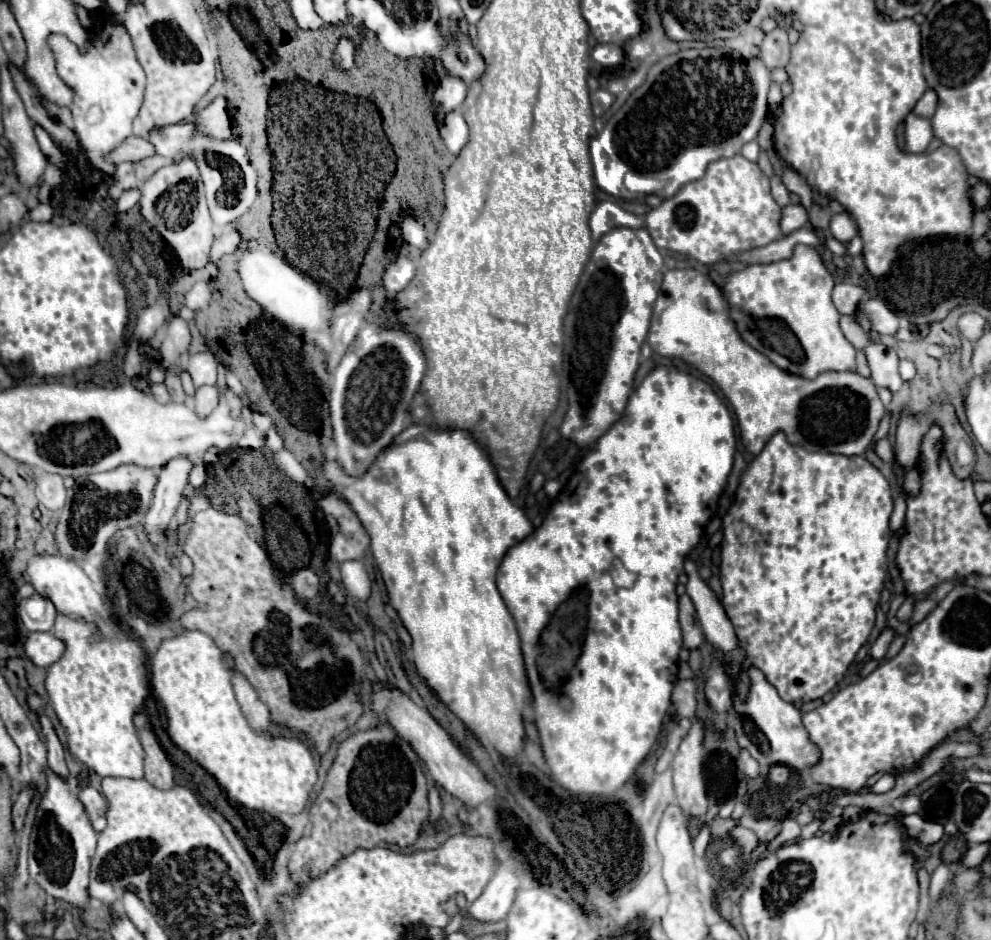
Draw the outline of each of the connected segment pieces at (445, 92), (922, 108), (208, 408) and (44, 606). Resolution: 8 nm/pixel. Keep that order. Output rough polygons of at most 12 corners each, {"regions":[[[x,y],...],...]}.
{"regions":[[[446,76],[434,100],[440,106],[438,122],[456,110],[468,92],[458,76]],[[924,92],[914,106],[920,118],[932,118],[936,110],[936,92]],[[202,386],[192,404],[198,416],[206,418],[218,406],[218,390]],[[34,594],[18,608],[30,632],[48,632],[56,608],[48,598]]]}

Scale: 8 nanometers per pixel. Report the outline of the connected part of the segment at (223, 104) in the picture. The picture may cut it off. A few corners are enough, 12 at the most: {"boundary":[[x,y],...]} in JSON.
{"boundary":[[224,96],[202,110],[212,110],[212,126],[198,118],[204,136],[232,140],[234,114]]}

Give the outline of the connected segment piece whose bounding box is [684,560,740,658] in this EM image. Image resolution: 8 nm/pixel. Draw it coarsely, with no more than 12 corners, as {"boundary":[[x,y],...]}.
{"boundary":[[692,560],[684,570],[690,578],[686,594],[696,606],[710,646],[736,650],[732,622],[718,598],[700,580]]}

